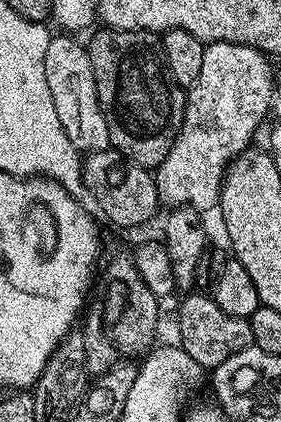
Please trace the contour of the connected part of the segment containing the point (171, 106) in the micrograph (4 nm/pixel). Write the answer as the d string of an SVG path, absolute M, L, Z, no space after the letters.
M101 28L101 31L87 42L87 49L91 56L91 68L95 72L95 88L99 96L99 104L107 120L110 147L118 150L128 162L142 166L144 170L150 172L156 171L157 166L163 164L163 160L167 160L167 152L171 152L171 144L175 144L185 115L186 96L186 91L169 75L158 35L148 30Z

